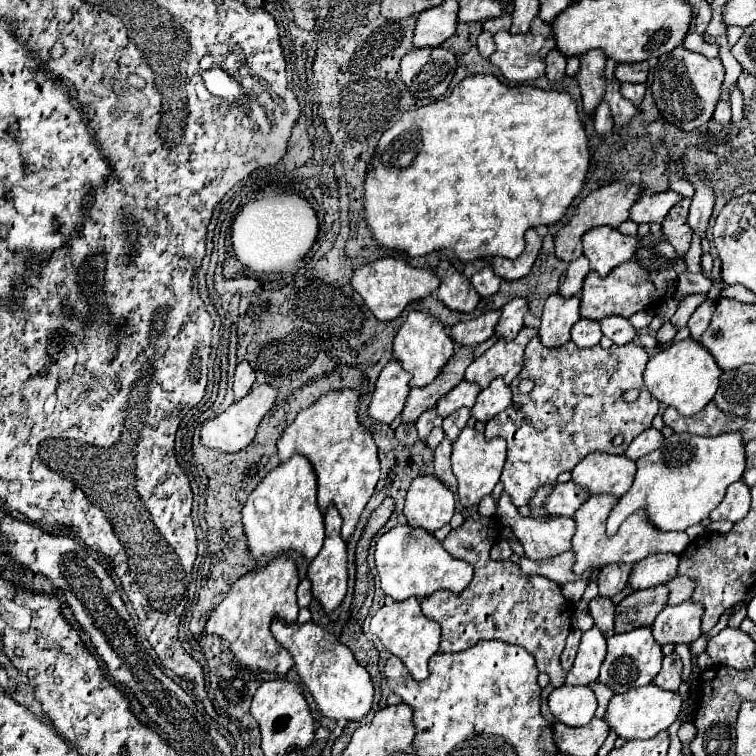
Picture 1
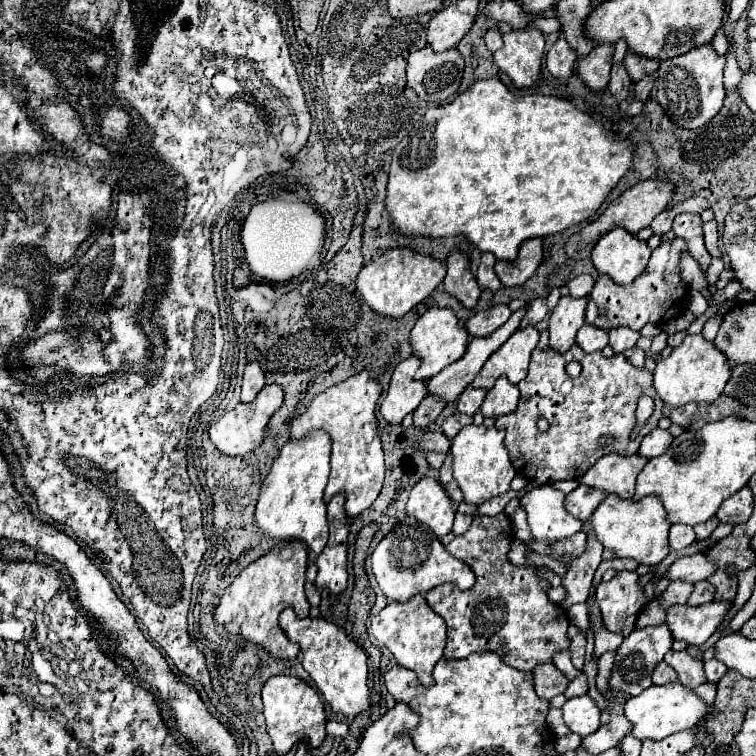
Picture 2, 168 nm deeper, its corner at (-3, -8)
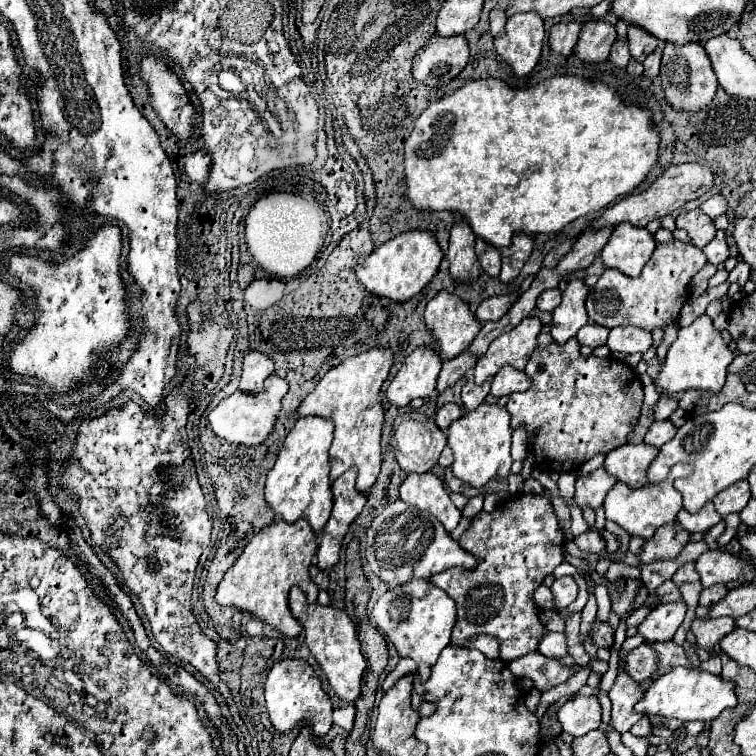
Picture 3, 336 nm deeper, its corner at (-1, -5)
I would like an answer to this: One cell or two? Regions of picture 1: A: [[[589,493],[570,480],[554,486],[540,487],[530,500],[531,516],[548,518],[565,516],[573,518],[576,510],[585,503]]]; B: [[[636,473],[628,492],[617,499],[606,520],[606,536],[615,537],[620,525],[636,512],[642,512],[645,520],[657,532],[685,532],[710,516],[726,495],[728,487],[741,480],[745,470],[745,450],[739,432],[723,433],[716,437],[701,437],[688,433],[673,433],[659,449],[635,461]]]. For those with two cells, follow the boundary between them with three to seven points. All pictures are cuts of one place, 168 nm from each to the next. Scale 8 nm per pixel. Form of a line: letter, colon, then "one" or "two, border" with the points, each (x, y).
A: two, border (553, 486), (542, 503), (542, 509), (548, 516)
B: one

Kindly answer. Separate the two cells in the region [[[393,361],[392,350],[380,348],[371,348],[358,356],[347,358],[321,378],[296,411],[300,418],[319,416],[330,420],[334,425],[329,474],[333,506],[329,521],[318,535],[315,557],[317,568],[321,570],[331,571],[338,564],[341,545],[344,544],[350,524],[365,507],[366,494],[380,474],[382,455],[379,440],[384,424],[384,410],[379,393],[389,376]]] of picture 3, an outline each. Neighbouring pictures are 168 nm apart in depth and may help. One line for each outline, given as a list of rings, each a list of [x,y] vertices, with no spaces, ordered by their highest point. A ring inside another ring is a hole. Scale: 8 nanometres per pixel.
[[[371,348],[358,356],[347,358],[321,378],[296,411],[300,418],[319,416],[334,425],[330,447],[330,483],[335,482],[342,472],[356,469],[356,489],[359,493],[367,494],[374,486],[382,466],[379,440],[384,424],[384,410],[379,393],[389,376],[393,361],[392,350],[380,348]]]
[[[349,469],[332,482],[332,511],[325,528],[318,535],[315,557],[317,568],[321,570],[331,571],[336,567],[350,524],[367,503],[366,494],[359,493],[356,489],[357,474],[356,469]]]

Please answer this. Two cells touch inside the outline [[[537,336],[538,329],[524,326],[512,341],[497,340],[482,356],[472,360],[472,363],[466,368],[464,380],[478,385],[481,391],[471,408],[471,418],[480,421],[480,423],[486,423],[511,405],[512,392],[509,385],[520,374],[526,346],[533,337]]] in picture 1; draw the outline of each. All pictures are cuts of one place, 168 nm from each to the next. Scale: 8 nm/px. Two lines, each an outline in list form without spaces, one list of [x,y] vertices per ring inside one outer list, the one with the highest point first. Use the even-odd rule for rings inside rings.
[[[524,326],[512,341],[497,340],[482,356],[472,360],[466,368],[464,380],[484,390],[492,380],[500,377],[509,386],[520,374],[526,346],[537,336],[538,329]]]
[[[502,378],[492,380],[488,387],[481,390],[476,402],[471,408],[471,418],[480,423],[486,423],[492,417],[511,405],[512,392],[510,386]]]

